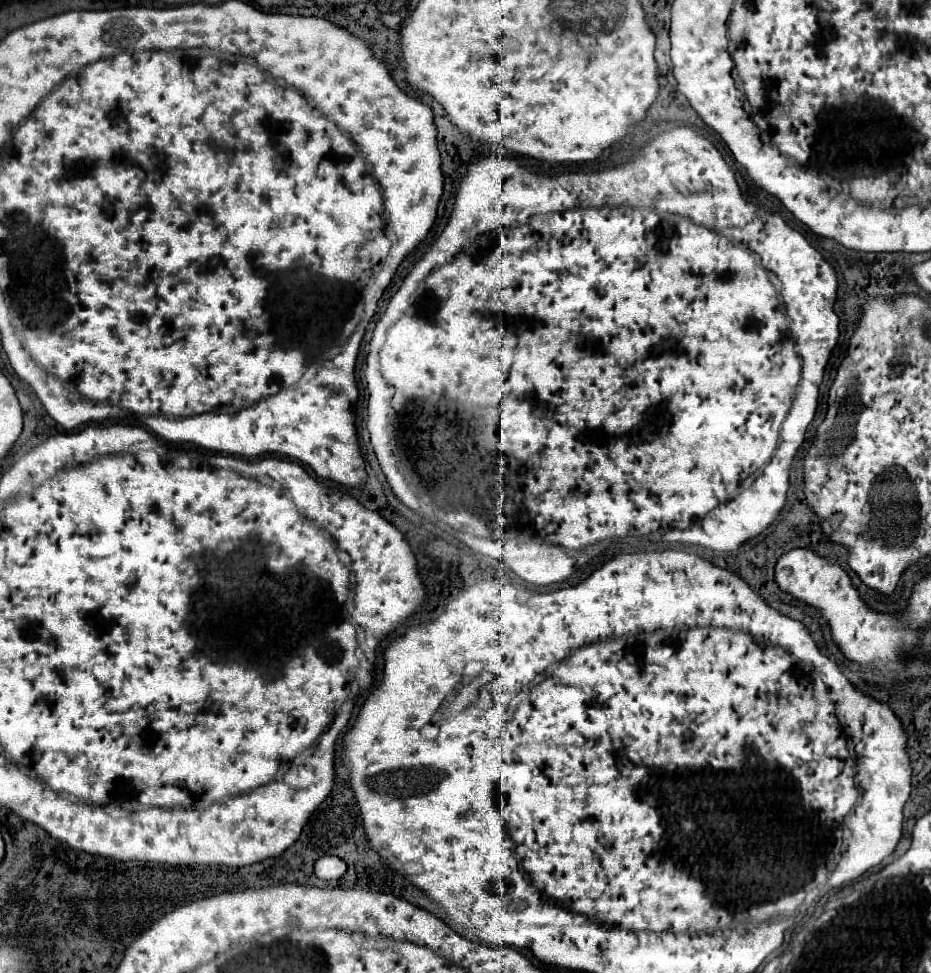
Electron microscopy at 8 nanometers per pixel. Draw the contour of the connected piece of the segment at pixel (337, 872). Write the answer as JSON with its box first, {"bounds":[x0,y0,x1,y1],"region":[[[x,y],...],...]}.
{"bounds":[313,856,347,880],"region":[[[323,856],[315,862],[313,872],[319,880],[339,880],[347,872],[347,864],[337,856]]]}

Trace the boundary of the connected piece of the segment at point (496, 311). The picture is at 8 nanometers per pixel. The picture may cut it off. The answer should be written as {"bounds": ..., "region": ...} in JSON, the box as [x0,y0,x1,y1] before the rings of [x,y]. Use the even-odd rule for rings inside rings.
{"bounds":[365,126,839,584],"region":[[[675,126],[675,128],[671,128],[671,130],[667,130],[667,132],[661,132],[661,134],[657,134],[657,136],[653,136],[653,138],[651,138],[651,140],[649,140],[649,142],[647,142],[647,146],[645,146],[645,148],[641,148],[641,150],[639,150],[639,152],[635,152],[635,154],[633,154],[633,156],[631,156],[631,158],[629,158],[629,160],[627,160],[627,162],[625,162],[625,164],[621,164],[621,166],[617,166],[617,168],[609,168],[609,170],[601,170],[601,172],[591,172],[591,174],[581,174],[581,172],[569,172],[569,174],[563,174],[563,176],[561,176],[561,178],[551,178],[551,182],[545,182],[545,178],[551,178],[551,176],[539,176],[539,174],[535,174],[535,172],[529,172],[529,170],[527,170],[527,168],[523,168],[523,166],[519,166],[519,164],[517,164],[517,162],[515,162],[515,160],[511,160],[511,158],[503,158],[503,156],[485,156],[485,158],[477,158],[477,160],[475,160],[475,162],[473,162],[473,164],[471,164],[471,166],[469,166],[469,170],[467,170],[467,174],[465,174],[465,176],[463,176],[463,178],[461,178],[461,184],[459,184],[459,190],[457,190],[457,196],[455,196],[455,208],[453,208],[453,214],[451,214],[451,218],[449,218],[449,222],[447,222],[447,226],[445,226],[445,230],[443,230],[443,234],[441,234],[441,236],[439,236],[439,238],[437,238],[437,242],[435,242],[435,244],[433,244],[433,246],[431,246],[431,250],[429,250],[429,252],[427,252],[427,254],[425,254],[425,256],[423,256],[423,258],[421,258],[421,260],[419,260],[419,262],[417,262],[417,264],[415,264],[415,266],[413,266],[413,270],[411,270],[411,272],[409,272],[409,274],[407,274],[407,278],[405,278],[405,280],[403,280],[403,284],[401,284],[401,288],[399,288],[399,290],[397,290],[397,292],[395,292],[395,296],[393,296],[393,298],[391,298],[391,300],[389,300],[389,306],[387,306],[387,310],[385,310],[385,314],[383,314],[383,318],[381,318],[381,320],[379,320],[379,322],[377,322],[377,326],[375,326],[375,332],[373,332],[373,340],[371,340],[371,346],[369,346],[369,354],[367,354],[367,364],[365,364],[365,380],[367,380],[367,390],[369,390],[369,402],[367,402],[367,412],[369,412],[369,414],[367,414],[367,430],[369,430],[369,436],[371,436],[371,448],[373,448],[373,452],[375,452],[375,458],[377,458],[377,462],[379,462],[379,466],[381,466],[381,470],[383,470],[383,474],[385,474],[385,478],[387,478],[387,482],[389,482],[389,486],[391,486],[391,490],[393,490],[393,494],[395,494],[395,496],[397,496],[397,498],[399,498],[399,500],[401,500],[401,502],[403,502],[403,504],[405,504],[405,506],[407,506],[407,508],[411,508],[411,510],[413,510],[413,512],[417,512],[417,514],[421,514],[421,516],[423,516],[423,514],[425,514],[425,512],[423,512],[423,506],[421,506],[421,500],[419,500],[419,498],[417,498],[417,496],[415,496],[415,494],[413,494],[413,492],[411,492],[411,490],[409,490],[409,482],[407,482],[407,480],[405,480],[405,478],[403,478],[403,474],[401,474],[401,472],[399,472],[399,470],[397,470],[397,466],[395,466],[395,456],[393,456],[393,428],[391,428],[391,420],[393,420],[393,416],[395,416],[395,410],[391,410],[391,386],[393,386],[393,388],[395,388],[395,398],[397,398],[397,402],[401,402],[401,404],[405,404],[405,402],[407,402],[407,400],[411,400],[411,398],[415,398],[415,396],[419,396],[419,400],[421,400],[421,398],[427,398],[427,400],[431,400],[431,402],[435,402],[435,404],[433,404],[433,406],[431,406],[431,402],[423,402],[423,406],[425,406],[425,408],[423,408],[423,406],[421,406],[421,402],[419,402],[419,404],[417,404],[417,402],[413,402],[413,404],[411,404],[411,406],[413,406],[413,408],[403,408],[403,410],[401,410],[401,412],[399,412],[399,424],[401,424],[401,434],[403,434],[403,438],[409,438],[409,444],[407,444],[407,446],[409,446],[409,448],[419,448],[419,464],[445,464],[445,496],[439,496],[439,494],[437,494],[437,496],[435,496],[435,500],[437,500],[437,498],[445,498],[445,500],[451,500],[451,496],[455,496],[455,500],[457,500],[457,504],[461,504],[461,506],[463,506],[463,508],[471,508],[471,510],[473,510],[473,512],[475,512],[475,516],[477,516],[477,518],[479,518],[479,520],[483,520],[483,522],[485,522],[485,524],[487,524],[487,526],[489,526],[489,528],[491,528],[491,530],[495,530],[495,532],[501,532],[501,534],[503,534],[503,532],[505,532],[505,516],[503,516],[503,508],[505,508],[505,494],[507,494],[507,534],[515,534],[515,538],[517,538],[517,540],[509,540],[509,538],[499,538],[499,540],[497,540],[497,538],[491,538],[491,536],[489,536],[489,532],[487,532],[487,534],[485,534],[485,536],[477,536],[477,540],[469,540],[469,544],[471,544],[471,546],[473,546],[473,548],[475,548],[475,550],[477,550],[477,552],[485,552],[485,542],[487,542],[487,556],[491,556],[491,558],[497,558],[497,560],[501,560],[501,562],[503,562],[503,564],[505,564],[505,566],[507,566],[507,568],[511,568],[511,570],[513,570],[513,572],[527,572],[527,578],[545,578],[545,584],[553,584],[553,582],[561,582],[561,580],[567,580],[567,578],[569,578],[569,576],[571,576],[571,574],[573,574],[573,572],[575,572],[575,570],[577,570],[577,568],[581,568],[581,566],[583,566],[583,564],[585,564],[585,560],[577,560],[577,558],[575,558],[575,554],[567,554],[567,550],[583,550],[583,548],[587,548],[587,546],[591,546],[591,544],[597,544],[597,542],[601,542],[601,540],[611,540],[611,538],[621,538],[621,536],[627,536],[627,534],[629,534],[629,532],[637,532],[637,534],[651,534],[651,532],[667,532],[667,530],[673,530],[673,528],[679,528],[679,530],[673,530],[673,532],[669,532],[669,534],[667,534],[667,536],[665,536],[665,538],[667,538],[667,540],[671,540],[671,542],[681,542],[681,544],[693,544],[693,546],[703,546],[703,548],[709,548],[709,550],[715,550],[715,552],[735,552],[735,550],[739,550],[739,548],[741,548],[741,546],[743,546],[743,544],[745,544],[745,542],[749,542],[749,540],[751,540],[751,538],[755,538],[755,536],[759,536],[759,534],[761,534],[761,532],[763,532],[763,530],[765,530],[765,528],[769,528],[769,526],[771,526],[771,524],[773,524],[773,522],[775,522],[775,520],[777,520],[777,516],[779,516],[779,512],[781,512],[781,510],[783,510],[783,506],[785,506],[785,502],[787,502],[787,490],[789,490],[789,470],[791,470],[791,462],[793,462],[793,458],[795,458],[795,454],[797,454],[797,450],[799,450],[799,448],[801,448],[801,444],[803,444],[803,440],[805,440],[805,432],[807,432],[807,426],[809,426],[809,424],[811,424],[811,420],[813,420],[813,418],[815,418],[815,410],[817,410],[817,398],[819,398],[819,396],[817,396],[817,394],[819,394],[819,386],[821,386],[821,380],[823,380],[823,372],[825,372],[825,366],[827,366],[827,362],[829,362],[829,358],[831,358],[831,352],[833,352],[833,348],[835,348],[835,346],[837,346],[837,338],[839,338],[839,316],[837,316],[837,314],[835,314],[835,310],[833,310],[833,306],[835,306],[835,298],[837,298],[837,288],[839,288],[839,282],[837,282],[837,272],[835,272],[835,270],[833,270],[833,266],[831,266],[831,264],[829,264],[829,262],[827,262],[827,260],[825,260],[825,258],[823,258],[823,256],[821,256],[821,252],[819,252],[819,250],[815,250],[815,248],[814,248],[814,247],[812,247],[812,245],[811,245],[811,244],[810,244],[810,243],[809,243],[809,242],[808,242],[808,241],[807,241],[807,239],[806,239],[806,238],[805,238],[805,236],[804,236],[804,235],[803,235],[803,234],[801,234],[801,233],[800,233],[800,232],[799,232],[799,231],[797,231],[797,230],[796,230],[796,229],[793,229],[793,228],[789,228],[789,226],[787,226],[787,224],[785,224],[785,220],[783,220],[783,218],[781,218],[781,216],[780,216],[780,215],[779,215],[779,214],[777,214],[777,213],[773,213],[773,212],[770,212],[770,211],[768,211],[768,212],[767,212],[767,210],[763,210],[763,208],[761,208],[761,206],[759,206],[759,204],[753,204],[753,202],[749,202],[749,200],[745,200],[745,198],[743,198],[743,196],[741,196],[741,190],[739,190],[739,184],[737,184],[737,180],[735,180],[735,174],[733,174],[733,170],[731,170],[731,168],[729,168],[729,166],[727,166],[727,162],[725,162],[725,160],[723,160],[723,156],[721,156],[721,152],[719,152],[719,150],[717,150],[717,148],[715,148],[715,146],[713,146],[713,144],[711,144],[711,140],[707,140],[707,138],[705,138],[705,136],[701,136],[701,134],[697,134],[697,132],[695,132],[695,130],[693,130],[693,128],[691,128],[691,126]],[[535,214],[545,214],[545,216],[543,216],[543,220],[541,220],[541,228],[533,228],[533,226],[523,226],[523,224],[527,224],[527,220],[529,220],[529,218],[531,218],[531,216],[535,216]],[[500,228],[504,228],[504,229],[507,229],[507,230],[503,230],[503,232],[501,232],[501,234],[499,234],[499,238],[501,238],[501,242],[499,242],[499,238],[497,238],[497,240],[495,240],[495,242],[493,242],[493,240],[491,240],[491,242],[483,242],[483,240],[479,240],[479,242],[475,242],[475,244],[473,244],[473,248],[471,248],[471,252],[461,252],[461,248],[463,248],[463,246],[467,246],[467,244],[471,244],[471,242],[473,242],[473,240],[475,240],[475,238],[477,238],[477,236],[479,236],[479,234],[483,234],[483,232],[494,232],[494,231],[496,231],[496,230],[498,230],[498,229],[500,229]],[[729,238],[735,238],[735,240],[739,240],[739,242],[741,242],[741,244],[745,244],[745,246],[747,246],[747,248],[749,248],[749,250],[747,250],[747,248],[743,248],[743,246],[739,246],[739,244],[735,244],[735,242],[731,242],[731,240],[729,240]],[[769,270],[771,270],[771,272],[775,272],[775,274],[777,274],[777,278],[779,278],[779,280],[781,280],[781,282],[783,282],[783,296],[781,296],[781,292],[779,292],[779,288],[777,288],[777,286],[775,286],[775,284],[773,284],[773,280],[771,280],[771,276],[769,276]],[[419,289],[420,289],[420,290],[425,290],[425,292],[426,292],[426,293],[431,293],[431,294],[432,294],[432,295],[433,295],[433,296],[435,296],[435,300],[437,300],[437,304],[433,304],[433,308],[431,308],[431,312],[429,312],[429,314],[427,314],[427,312],[425,312],[425,314],[421,314],[421,312],[407,312],[407,314],[403,314],[403,312],[405,312],[405,310],[407,310],[407,308],[409,308],[409,306],[411,306],[411,296],[413,296],[413,294],[415,294],[415,292],[417,292],[417,290],[419,290]],[[487,328],[493,328],[493,330],[495,330],[495,328],[497,328],[497,334],[495,334],[495,336],[493,336],[493,334],[489,334],[489,332],[487,332]],[[483,360],[489,360],[489,366],[487,366],[487,374],[489,374],[489,372],[493,372],[493,374],[489,374],[489,376],[497,376],[497,378],[491,378],[491,380],[489,380],[489,382],[495,382],[495,384],[487,384],[487,378],[489,378],[489,376],[481,376],[481,374],[483,374],[483,372],[485,372],[485,368],[481,368],[481,366],[483,366]],[[443,392],[445,392],[445,396],[447,396],[447,398],[451,398],[451,400],[455,400],[455,402],[457,402],[457,404],[461,404],[461,406],[463,406],[463,408],[469,408],[469,410],[471,410],[471,408],[473,408],[473,410],[477,410],[477,408],[493,408],[493,410],[495,410],[495,412],[497,412],[497,416],[489,416],[489,422],[487,422],[487,420],[479,420],[479,426],[489,426],[489,428],[499,428],[499,424],[501,424],[501,430],[497,430],[497,432],[499,432],[499,434],[473,434],[473,432],[453,432],[453,416],[455,416],[455,408],[453,408],[453,406],[455,406],[455,404],[453,404],[453,402],[451,402],[451,400],[439,400],[439,402],[437,402],[437,398],[439,398],[439,396],[443,396]],[[647,416],[649,416],[649,418],[651,418],[651,422],[653,422],[653,424],[651,424],[651,432],[649,432],[649,424],[647,424]],[[523,538],[535,538],[535,540],[543,540],[543,542],[533,542],[533,540],[529,540],[529,542],[519,542],[519,540],[523,540]]]}

